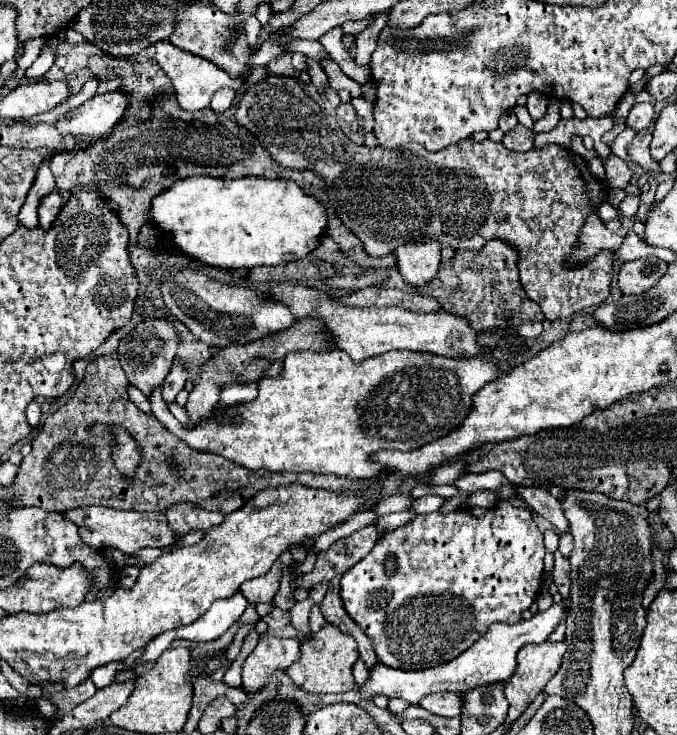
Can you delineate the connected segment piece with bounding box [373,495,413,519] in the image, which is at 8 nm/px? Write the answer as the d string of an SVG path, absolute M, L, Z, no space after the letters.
M395 495L395 497L385 497L379 505L373 507L377 519L387 515L387 513L397 513L397 511L405 511L409 505L413 503L413 499L409 495Z

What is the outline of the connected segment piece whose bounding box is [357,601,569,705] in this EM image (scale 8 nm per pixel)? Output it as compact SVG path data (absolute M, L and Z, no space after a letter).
M567 601L551 605L547 611L541 611L533 615L529 621L519 621L515 625L491 625L491 629L475 643L475 647L467 649L463 657L457 657L455 661L449 661L447 665L437 665L435 669L423 669L423 671L403 671L403 669L391 669L387 665L375 663L369 669L369 679L363 685L357 685L357 691L363 699L373 699L375 695L385 697L401 697L407 703L415 705L425 695L439 693L439 691L451 691L451 693L465 693L469 689L475 689L483 683L495 683L495 681L507 681L511 673L517 667L517 651L529 643L543 643L549 639L549 635L557 629L557 625L567 617Z

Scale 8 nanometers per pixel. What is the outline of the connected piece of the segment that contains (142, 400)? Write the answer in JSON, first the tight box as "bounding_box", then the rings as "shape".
{"bounding_box":[129,387,152,414],"shape":[[[131,387],[131,389],[129,389],[129,397],[133,399],[133,403],[135,403],[139,409],[143,409],[143,411],[148,414],[152,413],[149,399],[147,399],[147,397],[137,389],[137,387]]]}

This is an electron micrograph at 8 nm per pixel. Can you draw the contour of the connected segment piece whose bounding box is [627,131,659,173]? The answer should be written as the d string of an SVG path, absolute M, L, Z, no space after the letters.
M649 131L637 133L631 141L631 145L627 147L627 155L633 163L641 165L647 173L659 173L659 163L649 155L649 143L651 143Z

